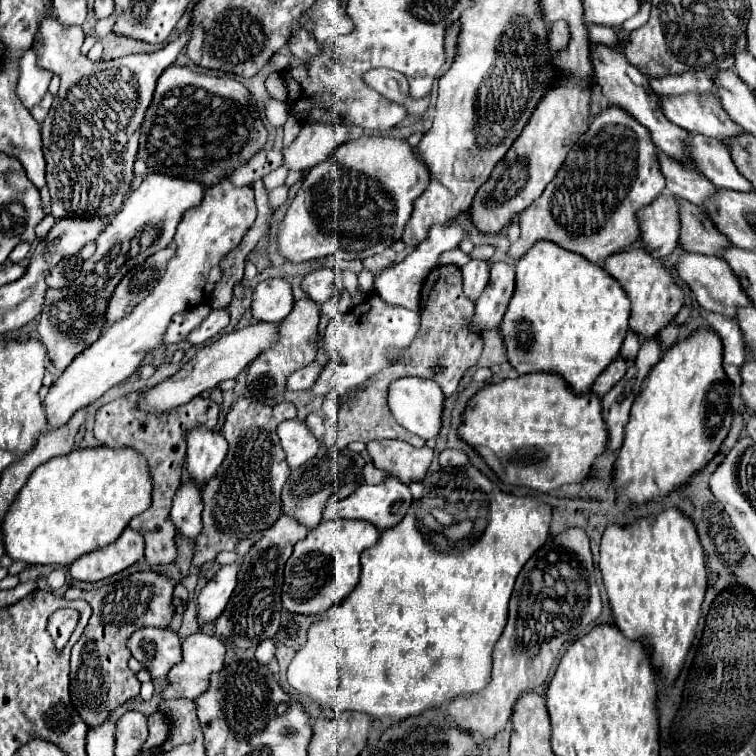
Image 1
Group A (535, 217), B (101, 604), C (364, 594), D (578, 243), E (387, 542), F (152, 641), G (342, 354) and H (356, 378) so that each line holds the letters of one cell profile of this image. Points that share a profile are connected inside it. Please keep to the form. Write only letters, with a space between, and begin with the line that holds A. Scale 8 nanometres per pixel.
A D
B
C E
F
G H

